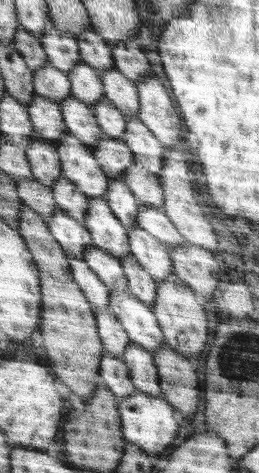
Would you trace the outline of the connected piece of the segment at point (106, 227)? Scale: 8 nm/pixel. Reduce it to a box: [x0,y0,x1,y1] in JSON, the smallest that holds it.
[85,197,134,260]

